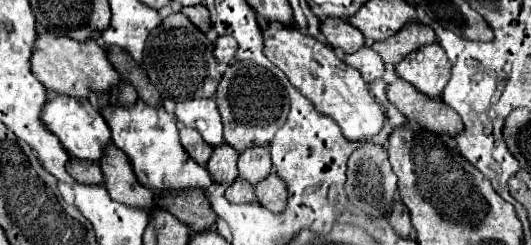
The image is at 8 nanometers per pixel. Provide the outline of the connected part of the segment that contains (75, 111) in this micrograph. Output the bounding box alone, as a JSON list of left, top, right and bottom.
[42,95,112,163]

